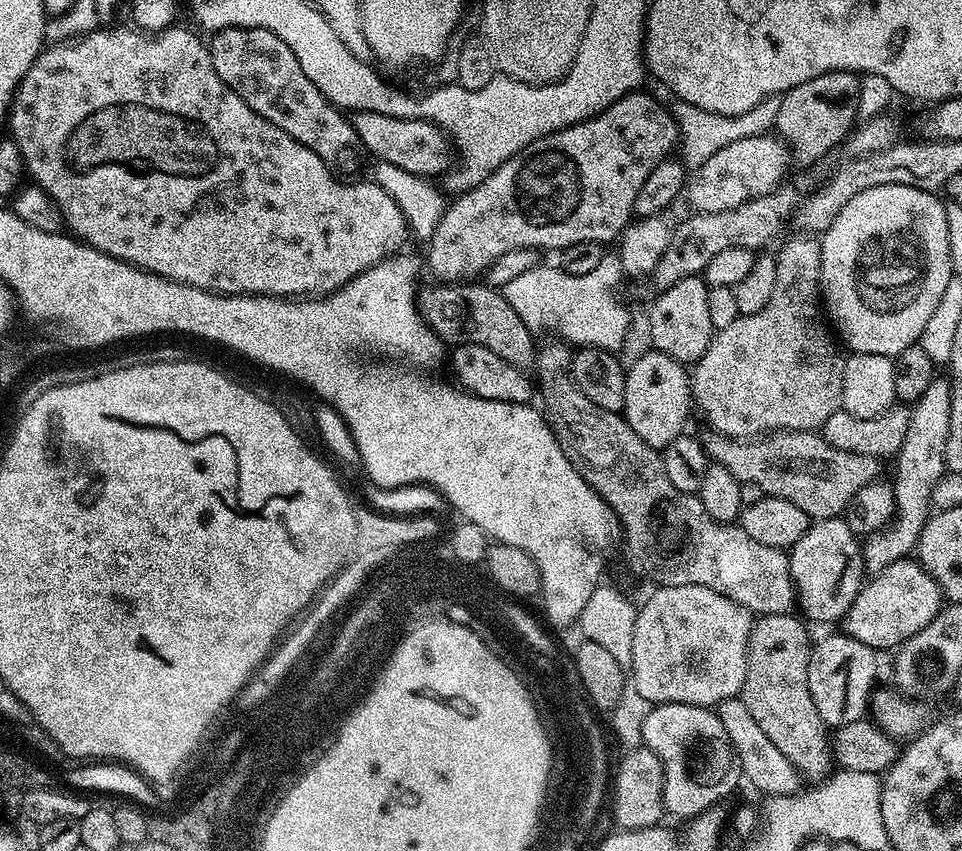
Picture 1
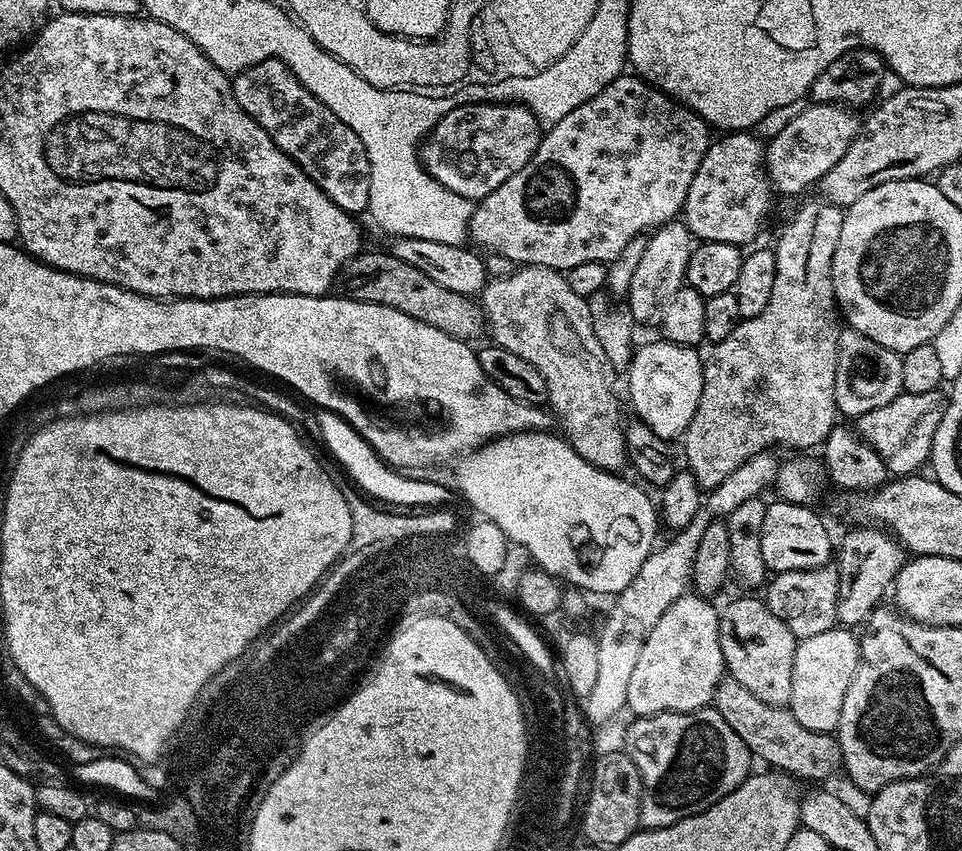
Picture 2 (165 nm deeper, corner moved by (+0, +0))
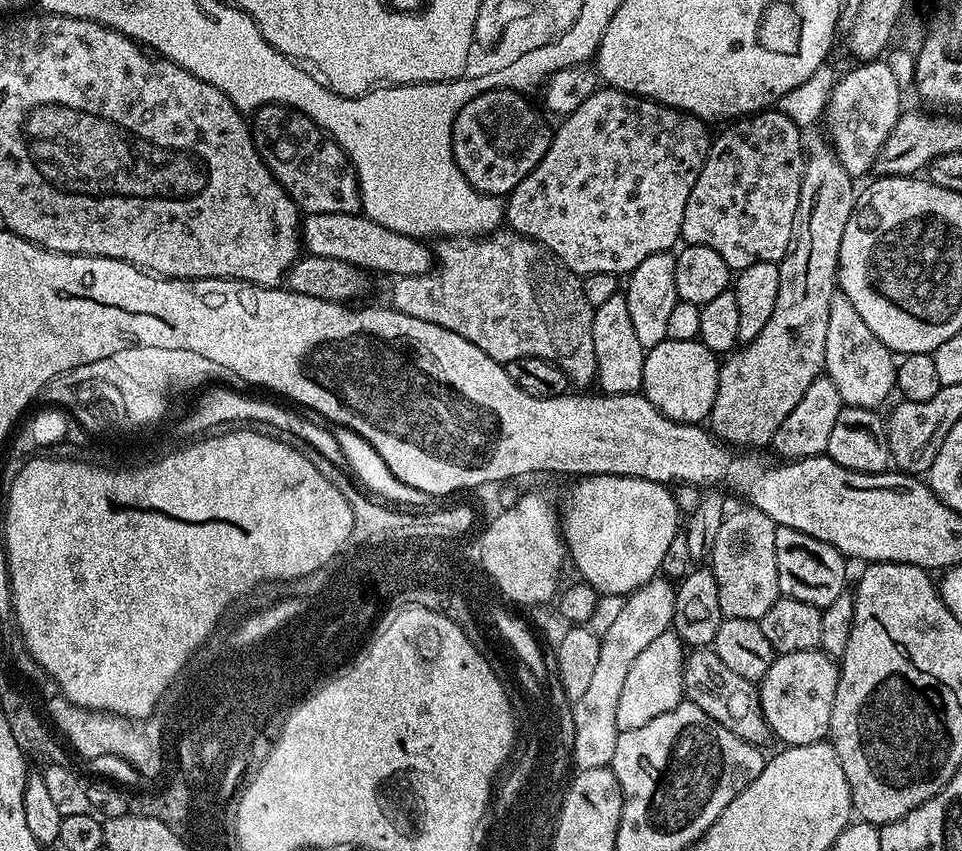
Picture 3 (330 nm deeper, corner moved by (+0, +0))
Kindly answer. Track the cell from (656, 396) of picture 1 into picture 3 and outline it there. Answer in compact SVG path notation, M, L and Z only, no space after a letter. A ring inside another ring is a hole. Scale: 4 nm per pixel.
M663 340L658 346L647 349L644 353L644 369L642 370L642 394L660 413L674 422L683 424L700 424L707 421L712 414L714 398L718 394L718 378L721 361L717 353L695 340Z

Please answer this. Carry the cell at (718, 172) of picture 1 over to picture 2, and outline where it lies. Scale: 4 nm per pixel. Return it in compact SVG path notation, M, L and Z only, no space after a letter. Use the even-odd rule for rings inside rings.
M809 103L809 108L804 108L800 113L789 115L786 126L778 130L776 136L771 137L766 144L766 171L769 180L772 181L773 189L777 193L785 192L788 196L796 196L804 192L808 187L819 185L820 179L846 154L850 142L862 131L862 120L851 107L841 106L839 103L819 104Z

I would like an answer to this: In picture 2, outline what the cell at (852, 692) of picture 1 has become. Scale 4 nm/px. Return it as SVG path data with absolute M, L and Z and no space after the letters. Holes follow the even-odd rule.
M843 626L814 634L814 638L799 641L794 654L794 674L790 678L790 698L787 707L806 730L835 733L842 714L842 698L850 690L850 682L858 670L860 642L855 631Z

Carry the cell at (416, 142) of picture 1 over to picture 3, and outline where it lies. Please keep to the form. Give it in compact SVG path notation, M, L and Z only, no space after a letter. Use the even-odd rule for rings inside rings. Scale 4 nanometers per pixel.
M514 88L492 89L462 106L453 124L453 156L476 192L507 197L548 152L553 129L540 117L541 109L524 96Z

